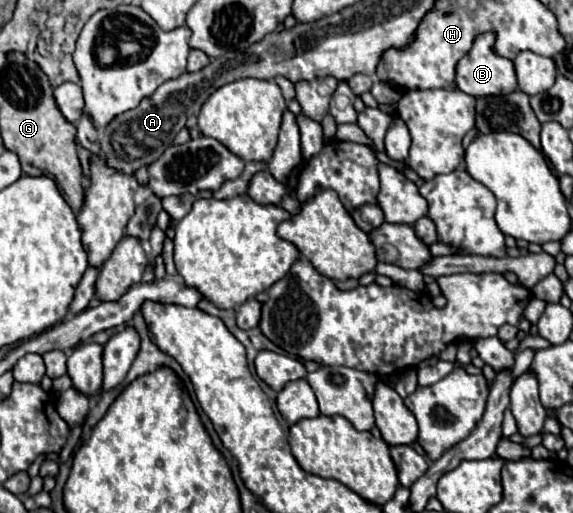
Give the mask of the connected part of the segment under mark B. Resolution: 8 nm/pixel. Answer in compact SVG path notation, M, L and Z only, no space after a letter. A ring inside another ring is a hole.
M479 35L473 43L473 49L457 63L457 89L471 97L487 97L487 95L509 95L517 91L517 77L513 63L509 59L503 59L493 53L493 35Z

